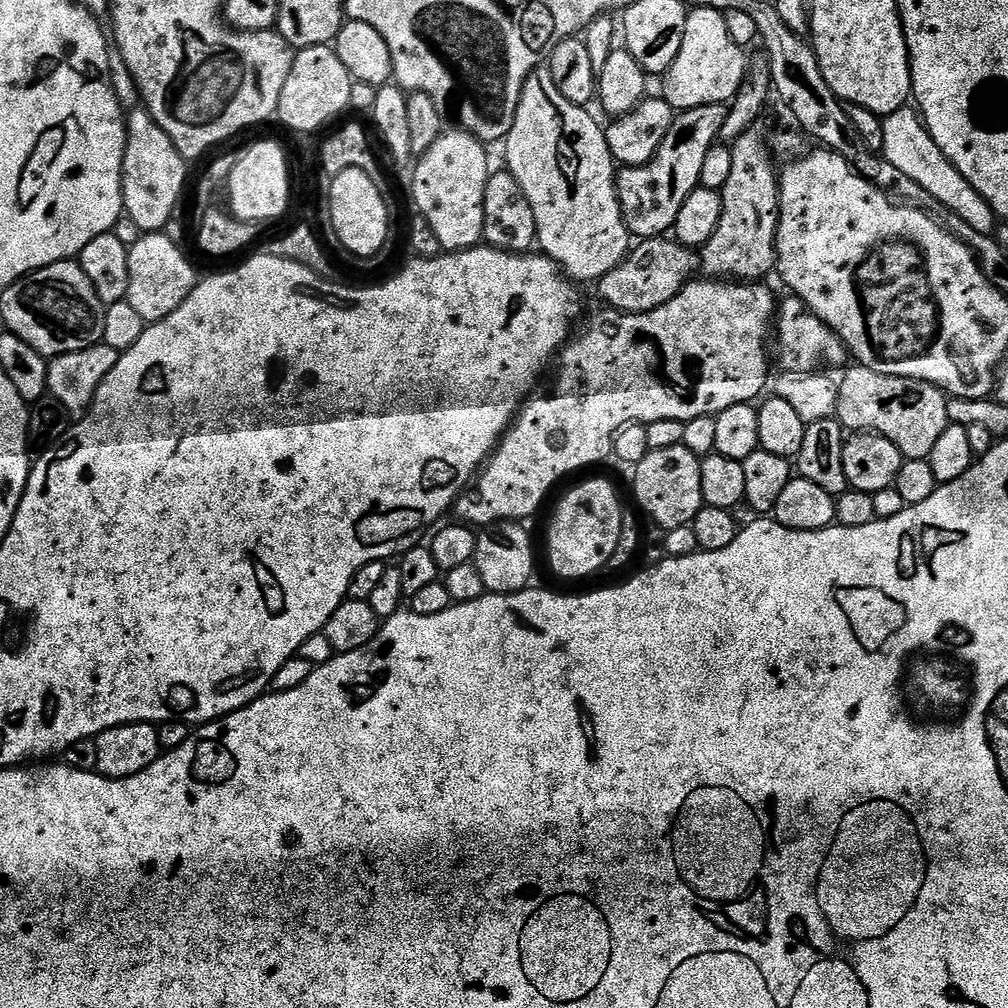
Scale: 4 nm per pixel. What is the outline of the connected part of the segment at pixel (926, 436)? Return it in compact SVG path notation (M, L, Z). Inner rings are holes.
M852 366L844 377L839 377L838 383L835 419L853 433L877 432L882 438L890 438L905 460L926 460L938 443L938 438L942 438L942 430L946 430L950 423L949 397L930 382L922 382L918 378L887 376L869 368Z

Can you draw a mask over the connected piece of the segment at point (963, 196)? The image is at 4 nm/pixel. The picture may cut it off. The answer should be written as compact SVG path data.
M905 106L896 112L891 112L889 116L883 117L883 122L884 150L882 155L884 159L889 160L894 166L898 166L898 170L902 170L902 174L906 178L914 178L914 182L918 182L918 186L922 186L922 190L926 190L926 194L934 194L934 198L938 198L938 202L942 202L945 212L958 214L958 218L962 218L962 222L969 224L973 230L978 230L978 234L992 236L998 227L996 211L986 202L986 198L982 198L982 194L978 194L978 190L974 190L974 186L970 186L970 182L966 182L966 178L962 178L959 170L944 157L942 150L925 128L919 111Z

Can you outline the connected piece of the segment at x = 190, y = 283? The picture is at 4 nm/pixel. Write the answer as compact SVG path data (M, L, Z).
M144 234L140 241L129 247L130 290L127 302L142 314L146 322L155 322L174 314L178 306L188 297L198 283L198 275L192 269L184 252L171 240L168 234Z

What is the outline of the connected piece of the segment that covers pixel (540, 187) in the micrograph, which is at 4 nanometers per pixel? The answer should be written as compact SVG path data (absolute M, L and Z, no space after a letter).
M537 66L526 78L514 126L502 144L508 155L506 168L517 179L534 212L539 251L560 265L565 277L576 282L600 281L621 264L630 251L630 233L624 224L616 193L618 165L610 154L605 129L602 124L600 128L599 122L588 111L587 107L562 98L562 90L558 90L550 70L546 66Z

